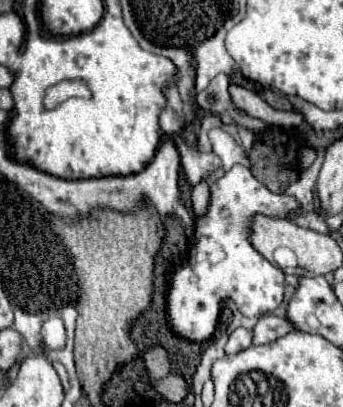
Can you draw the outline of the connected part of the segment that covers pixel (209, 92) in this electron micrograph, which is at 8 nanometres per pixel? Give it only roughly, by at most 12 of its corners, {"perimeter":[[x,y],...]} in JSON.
{"perimeter":[[216,75],[196,95],[204,111],[224,123],[240,123],[260,133],[270,127],[234,107],[226,75]]}

